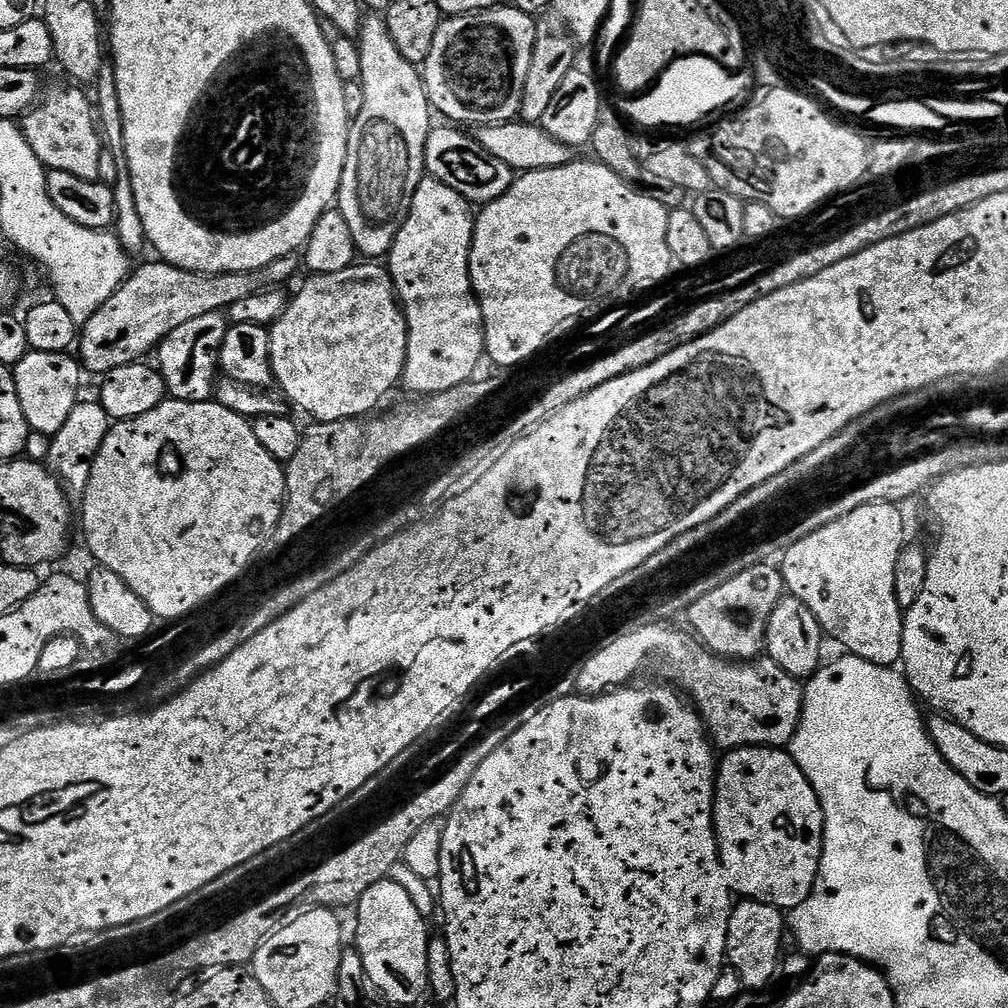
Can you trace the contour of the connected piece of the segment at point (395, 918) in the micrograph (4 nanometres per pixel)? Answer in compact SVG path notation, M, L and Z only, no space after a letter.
M387 878L379 880L366 894L362 894L360 903L355 905L356 912L356 944L355 951L360 953L362 966L374 982L374 986L393 1006L400 1004L416 1004L428 992L428 959L426 950L428 949L428 938L430 929L429 921L422 914L418 914L418 909L414 907L414 902L410 902L410 894L398 886L398 882Z

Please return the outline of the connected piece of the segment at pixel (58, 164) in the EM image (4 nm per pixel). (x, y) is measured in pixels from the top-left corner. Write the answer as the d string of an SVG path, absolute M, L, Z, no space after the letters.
M68 86L61 92L52 92L43 97L23 117L22 127L26 142L34 146L34 154L49 170L66 170L74 178L99 180L98 158L102 151L102 133L98 127L98 116L93 101L83 87Z

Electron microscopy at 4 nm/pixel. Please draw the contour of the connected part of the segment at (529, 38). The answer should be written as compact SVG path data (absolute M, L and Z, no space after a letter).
M515 6L448 16L438 26L430 58L422 65L428 103L448 119L445 121L460 126L513 123L520 115L537 27L533 17Z

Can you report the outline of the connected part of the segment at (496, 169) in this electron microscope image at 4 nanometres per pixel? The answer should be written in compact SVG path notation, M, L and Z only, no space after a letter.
M444 126L448 128L433 127L426 138L426 150L424 151L424 167L427 175L438 182L446 182L450 190L458 190L473 205L483 206L492 200L506 194L510 190L514 173L506 162L494 158L490 150L486 150L476 140L475 135L466 133L456 126Z

